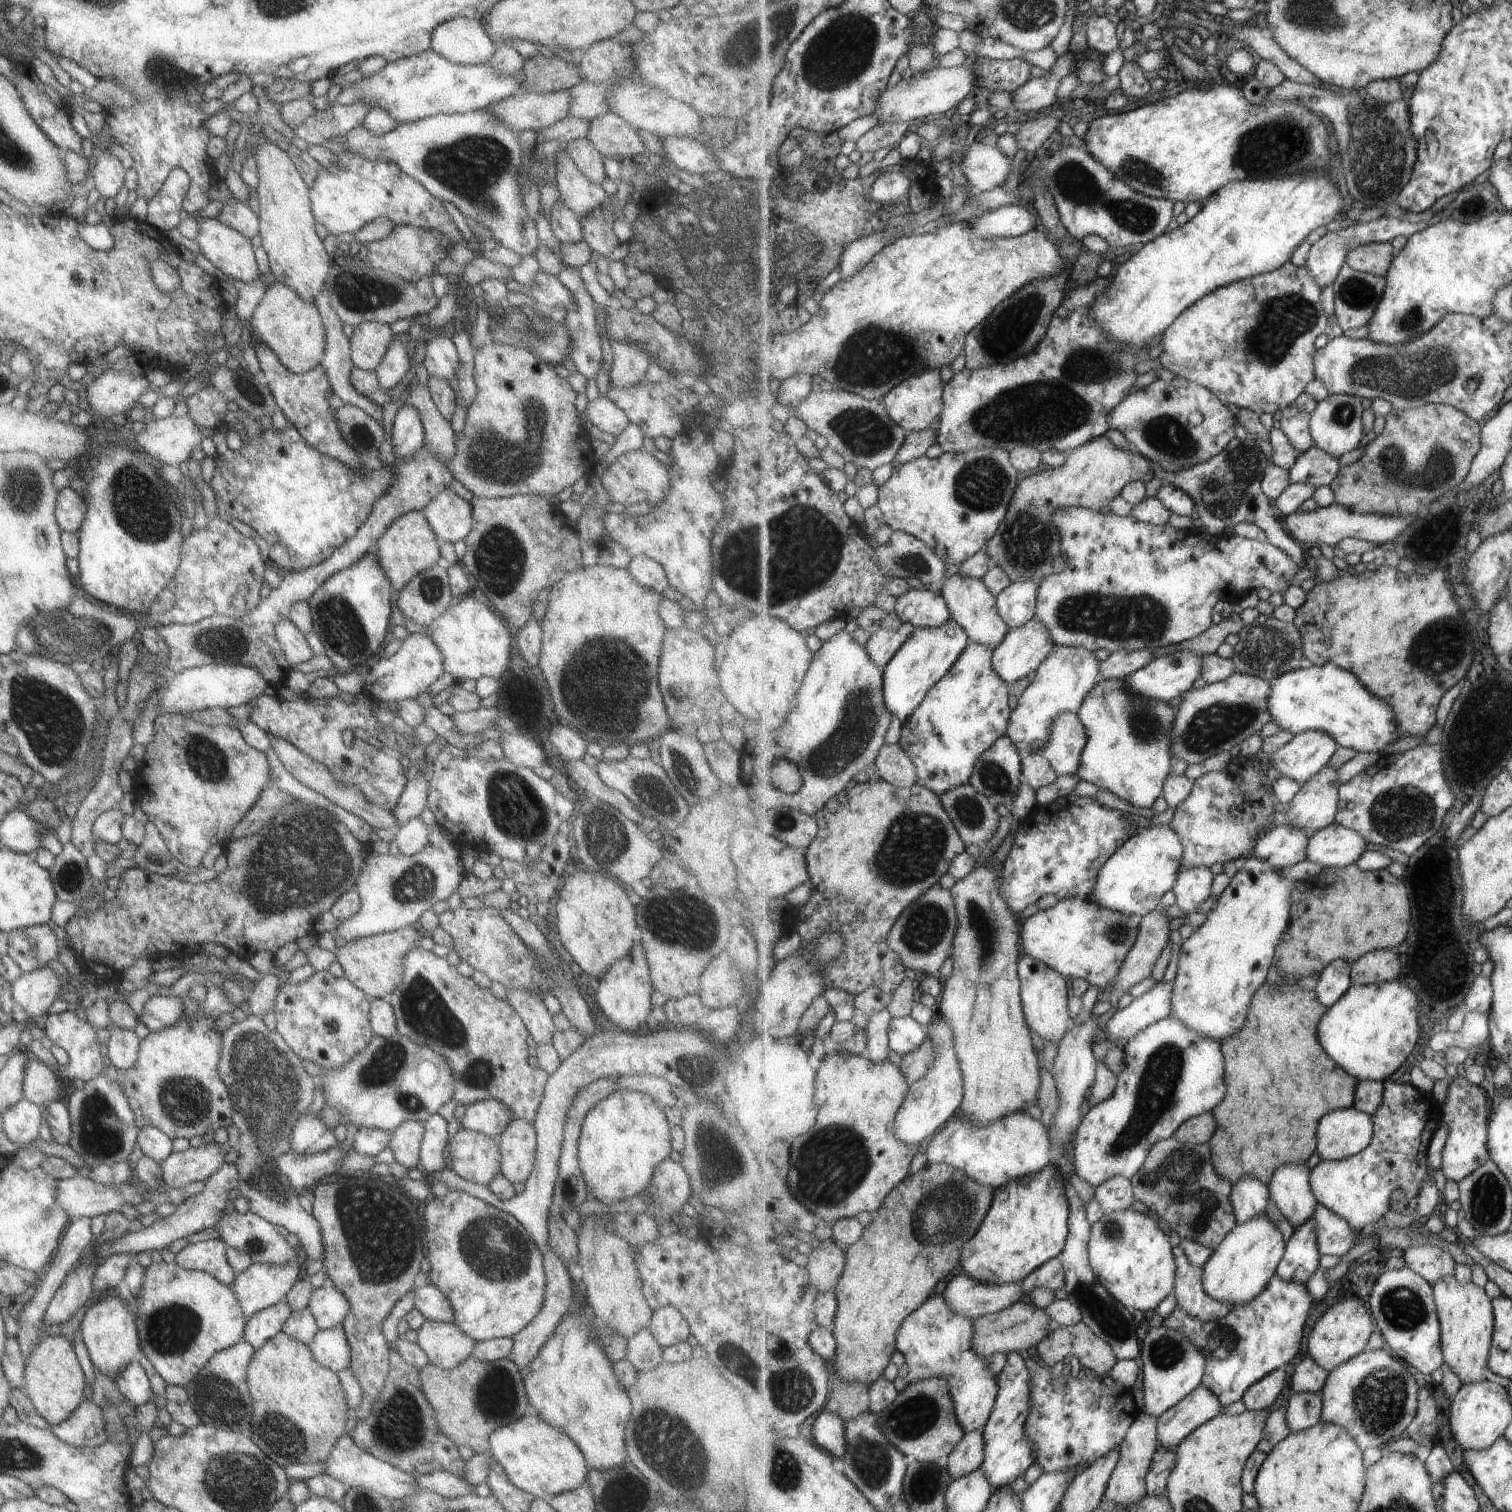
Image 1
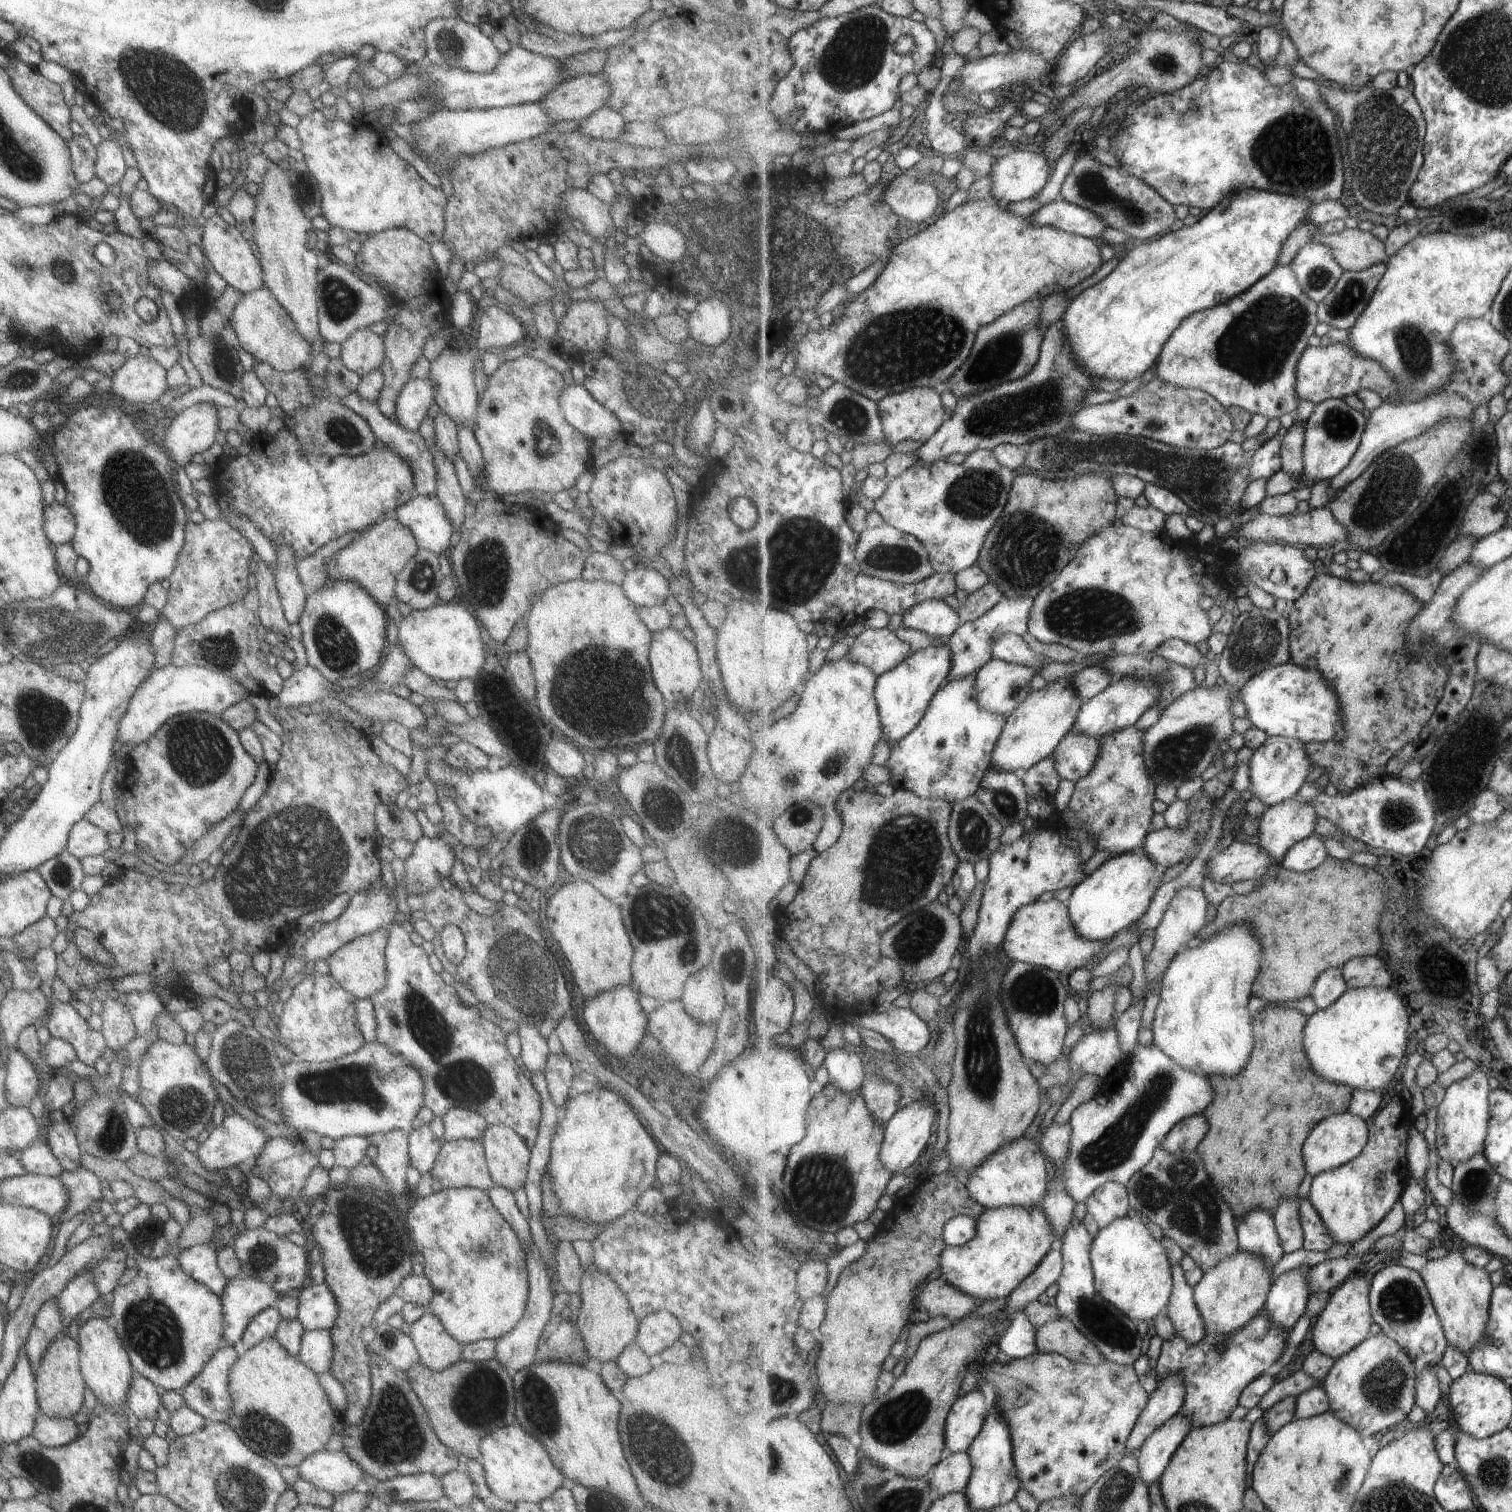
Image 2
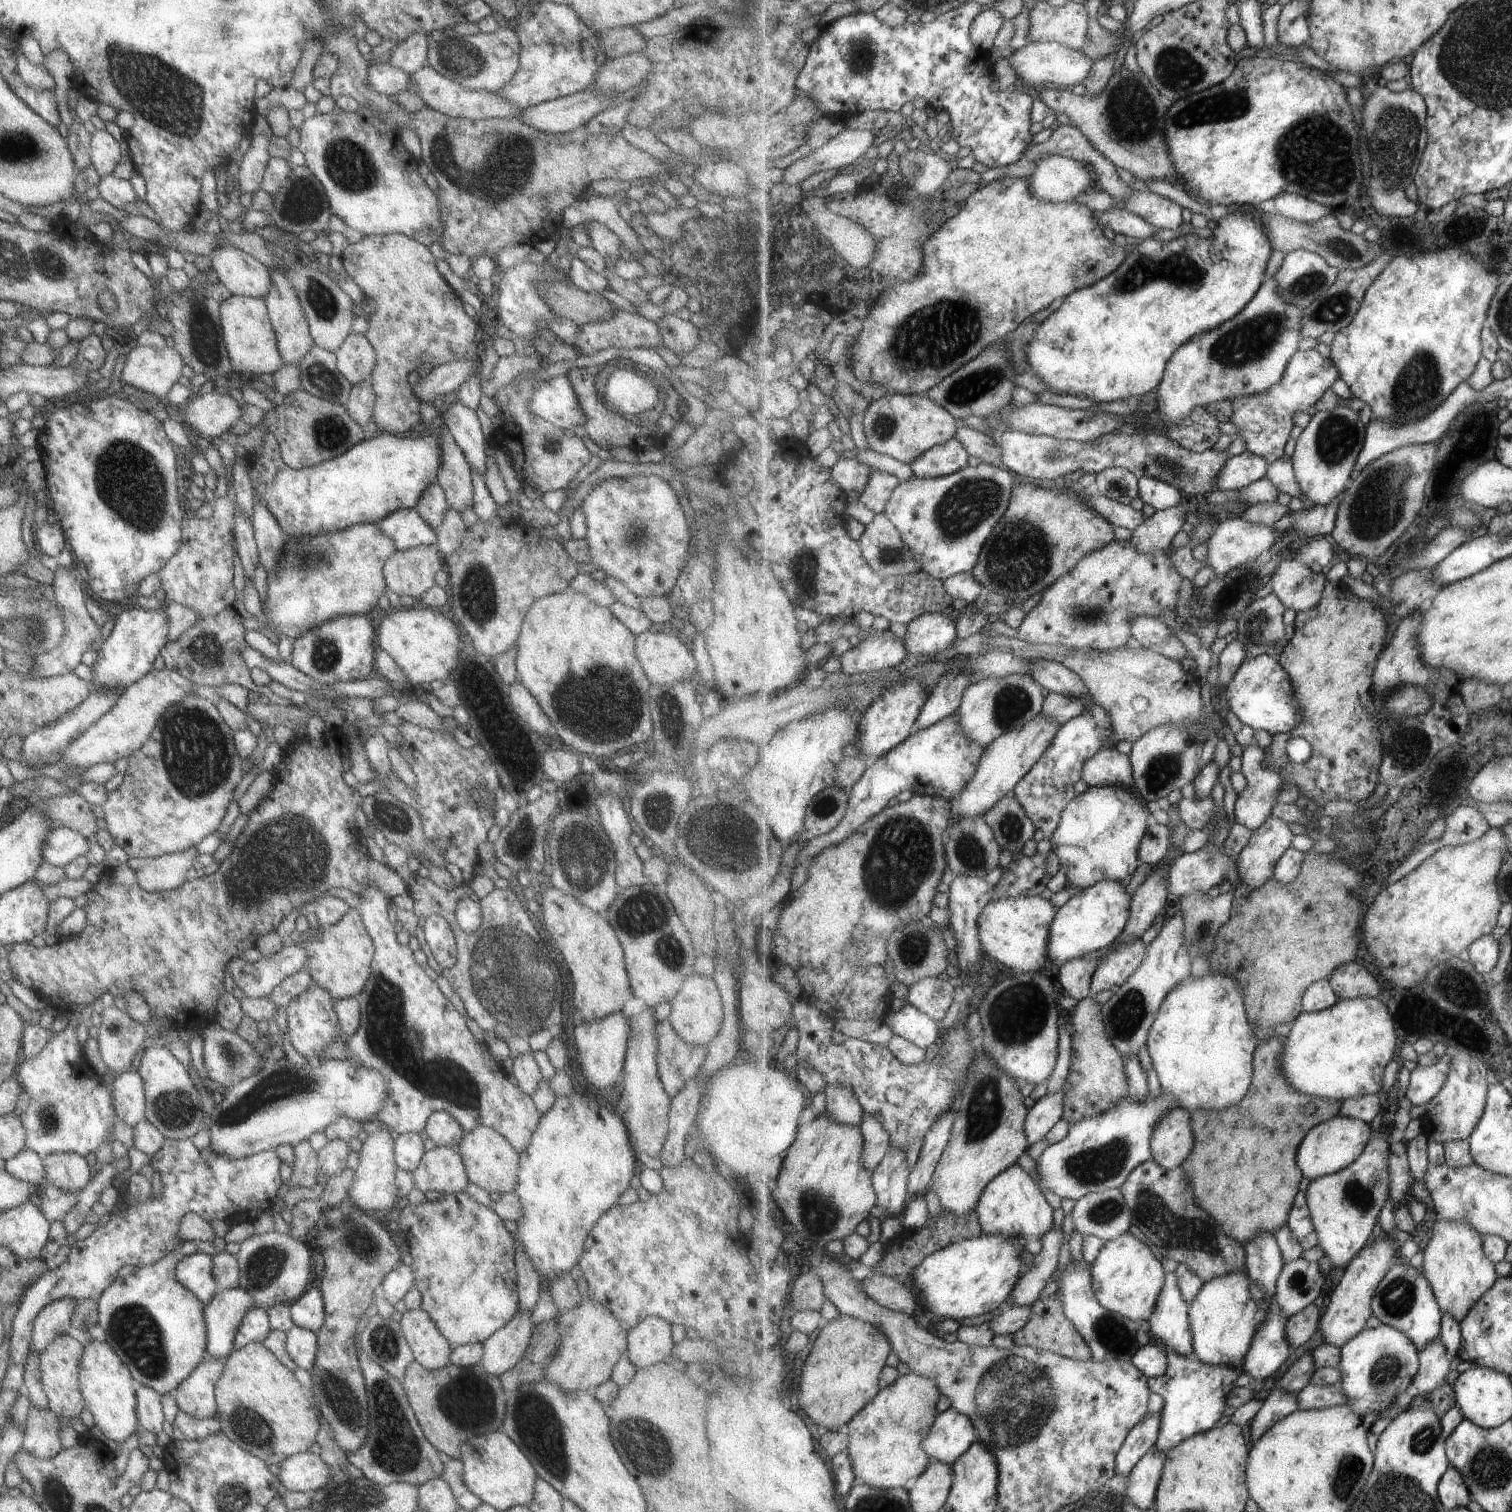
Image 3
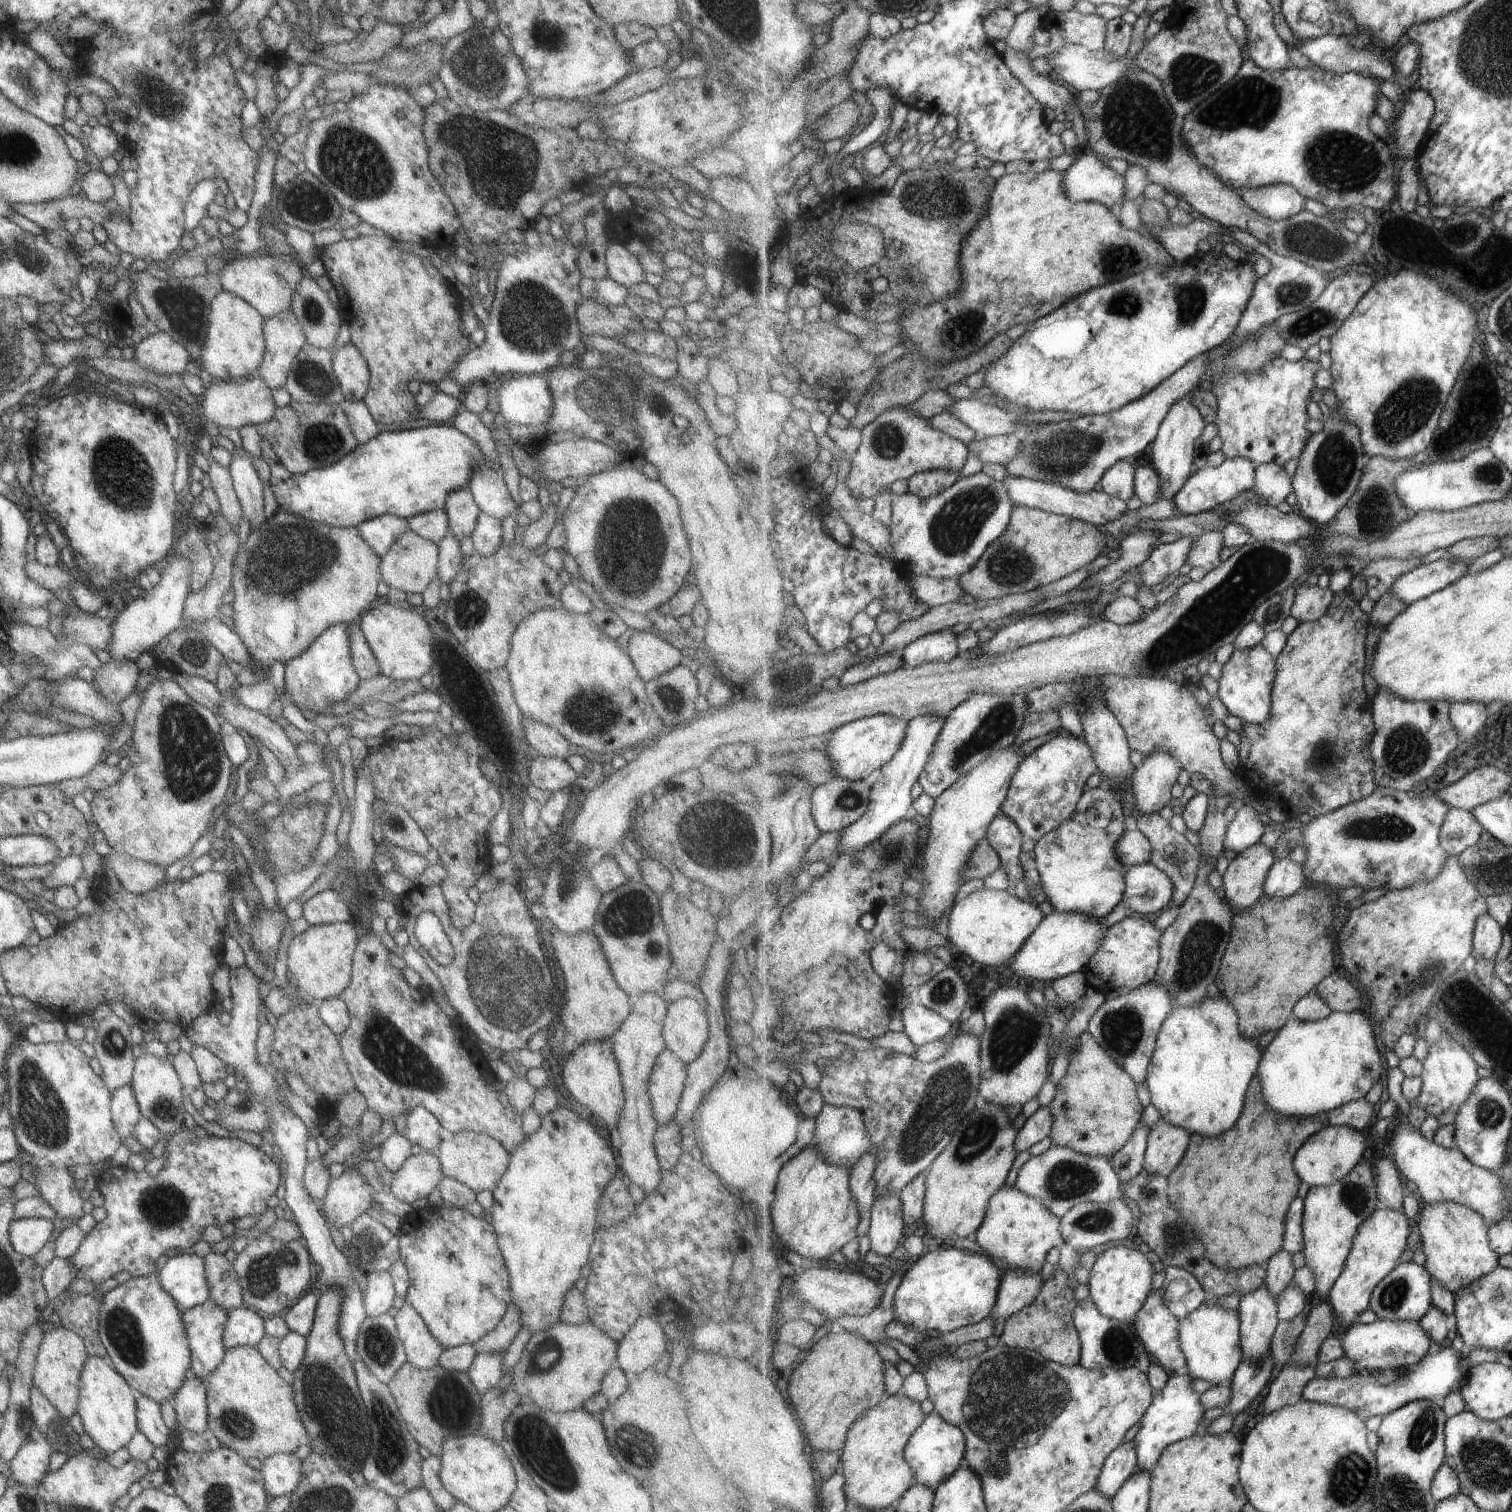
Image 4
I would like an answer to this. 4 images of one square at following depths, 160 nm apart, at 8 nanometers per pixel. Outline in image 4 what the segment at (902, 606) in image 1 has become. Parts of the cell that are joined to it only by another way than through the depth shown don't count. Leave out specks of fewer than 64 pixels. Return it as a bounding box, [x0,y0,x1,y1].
[902,629,961,668]

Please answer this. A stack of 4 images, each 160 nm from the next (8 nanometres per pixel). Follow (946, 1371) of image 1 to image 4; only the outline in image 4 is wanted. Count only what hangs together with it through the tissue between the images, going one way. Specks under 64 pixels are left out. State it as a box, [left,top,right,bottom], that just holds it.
[905,1410,967,1490]

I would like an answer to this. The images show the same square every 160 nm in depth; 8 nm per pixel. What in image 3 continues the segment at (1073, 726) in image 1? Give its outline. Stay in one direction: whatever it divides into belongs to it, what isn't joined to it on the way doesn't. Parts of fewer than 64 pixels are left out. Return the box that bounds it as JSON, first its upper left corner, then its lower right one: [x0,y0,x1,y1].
[1082,748,1139,796]

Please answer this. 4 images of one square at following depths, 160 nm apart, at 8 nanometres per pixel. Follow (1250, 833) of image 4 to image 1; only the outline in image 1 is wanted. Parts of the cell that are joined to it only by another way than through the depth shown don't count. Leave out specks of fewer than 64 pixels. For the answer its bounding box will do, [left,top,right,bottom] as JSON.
[1269,731,1339,786]

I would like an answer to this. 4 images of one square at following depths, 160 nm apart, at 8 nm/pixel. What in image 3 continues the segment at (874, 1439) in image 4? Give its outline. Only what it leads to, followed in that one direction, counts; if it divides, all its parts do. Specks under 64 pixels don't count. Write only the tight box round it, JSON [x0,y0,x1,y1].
[847,1371,941,1490]

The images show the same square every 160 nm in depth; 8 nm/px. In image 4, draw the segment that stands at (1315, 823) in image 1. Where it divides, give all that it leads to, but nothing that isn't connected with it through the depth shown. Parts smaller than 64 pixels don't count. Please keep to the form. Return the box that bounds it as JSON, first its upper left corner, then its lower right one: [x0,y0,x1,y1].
[1221,841,1275,912]

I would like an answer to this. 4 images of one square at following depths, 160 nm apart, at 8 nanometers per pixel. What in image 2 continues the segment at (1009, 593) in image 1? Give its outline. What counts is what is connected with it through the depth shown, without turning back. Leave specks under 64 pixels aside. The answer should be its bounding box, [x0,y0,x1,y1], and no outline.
[941,596,1033,688]

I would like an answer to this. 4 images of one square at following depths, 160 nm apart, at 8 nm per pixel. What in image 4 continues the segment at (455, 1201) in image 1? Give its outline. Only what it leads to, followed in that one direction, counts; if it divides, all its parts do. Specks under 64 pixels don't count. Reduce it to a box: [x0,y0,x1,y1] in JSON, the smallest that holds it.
[393,1203,510,1349]

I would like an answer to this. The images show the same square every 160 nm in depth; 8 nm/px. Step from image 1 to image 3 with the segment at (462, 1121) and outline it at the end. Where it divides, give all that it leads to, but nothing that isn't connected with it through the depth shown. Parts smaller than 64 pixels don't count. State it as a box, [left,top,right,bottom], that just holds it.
[421,1112,464,1147]

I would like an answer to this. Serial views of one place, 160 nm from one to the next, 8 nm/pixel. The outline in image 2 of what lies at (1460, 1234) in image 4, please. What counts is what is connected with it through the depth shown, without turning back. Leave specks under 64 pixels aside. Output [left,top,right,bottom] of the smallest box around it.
[1420,1248,1493,1356]

